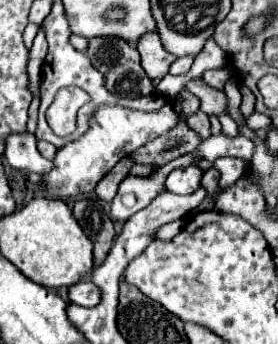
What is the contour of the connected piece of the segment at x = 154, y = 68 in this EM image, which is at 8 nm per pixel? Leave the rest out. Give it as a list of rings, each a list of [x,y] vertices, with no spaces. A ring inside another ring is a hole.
[[[148,33],[138,39],[138,53],[142,57],[142,67],[150,79],[168,75],[168,67],[176,61],[176,57],[172,57],[162,47],[160,37],[156,33]]]

